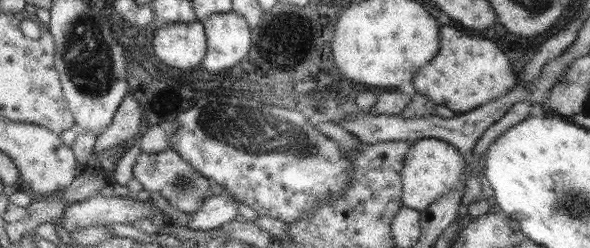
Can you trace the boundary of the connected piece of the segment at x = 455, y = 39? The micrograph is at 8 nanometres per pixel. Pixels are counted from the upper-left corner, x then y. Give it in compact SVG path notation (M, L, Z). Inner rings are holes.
M444 26L442 44L444 46L439 47L436 60L432 59L432 64L420 68L420 72L416 72L411 80L415 92L426 95L434 104L461 114L501 98L515 87L516 76L512 74L510 60L494 42L470 38L454 28Z

